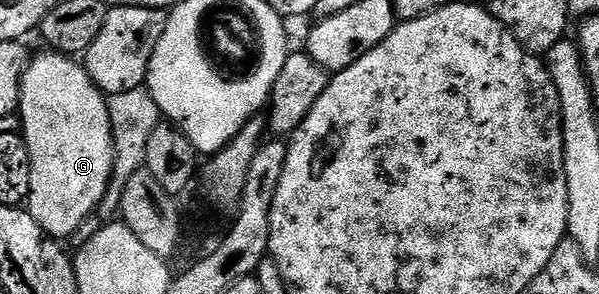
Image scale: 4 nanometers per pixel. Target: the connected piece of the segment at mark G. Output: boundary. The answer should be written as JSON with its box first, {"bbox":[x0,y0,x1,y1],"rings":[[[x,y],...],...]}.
{"bbox":[18,50,114,238],"rings":[[[53,50],[38,56],[26,65],[22,76],[22,97],[18,100],[22,128],[20,135],[30,155],[30,195],[28,210],[32,218],[50,238],[68,238],[84,222],[95,215],[98,204],[108,190],[113,174],[114,146],[107,97],[91,82],[85,67],[77,59]]]}

